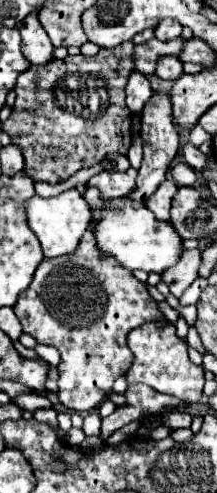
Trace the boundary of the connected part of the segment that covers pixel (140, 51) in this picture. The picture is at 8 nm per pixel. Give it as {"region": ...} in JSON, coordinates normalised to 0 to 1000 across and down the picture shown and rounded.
{"region":[[[714,75],[650,87],[650,91],[622,91],[622,103],[613,103],[622,144],[641,144],[659,152],[705,152],[724,116],[742,116],[742,112],[816,112],[834,103],[834,95],[843,95],[843,79],[797,79],[779,87],[742,87]]]}

